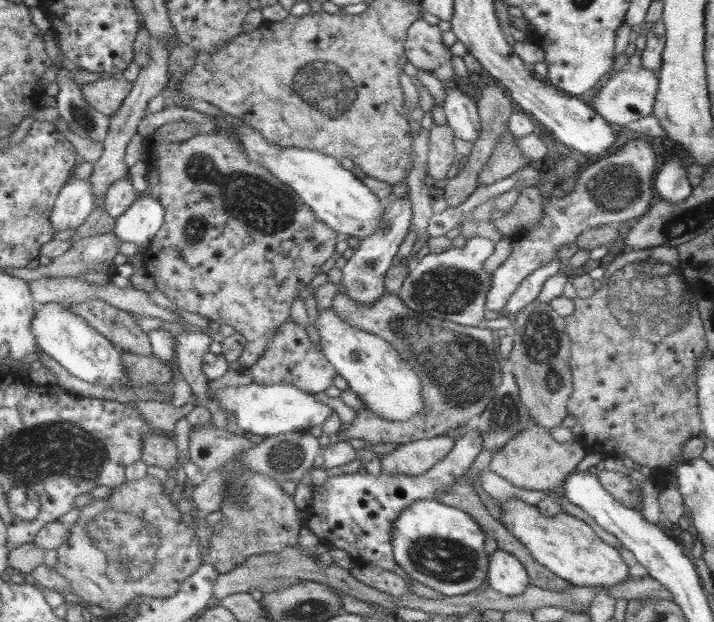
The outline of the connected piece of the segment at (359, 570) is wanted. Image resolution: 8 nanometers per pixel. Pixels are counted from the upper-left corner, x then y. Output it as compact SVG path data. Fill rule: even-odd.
M359 564L351 570L351 575L376 590L388 592L393 596L400 596L408 593L406 582L400 575L384 570L373 564Z

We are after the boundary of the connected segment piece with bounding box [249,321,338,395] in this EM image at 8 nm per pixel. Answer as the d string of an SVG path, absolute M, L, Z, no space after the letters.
M288 321L277 328L273 338L269 340L267 349L249 369L249 373L252 383L289 384L313 395L330 388L334 378L338 377L336 369L328 363L320 346L310 341L303 325Z

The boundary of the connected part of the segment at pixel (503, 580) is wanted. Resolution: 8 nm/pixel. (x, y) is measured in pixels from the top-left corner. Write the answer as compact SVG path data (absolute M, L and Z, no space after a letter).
M502 549L489 556L487 580L494 590L508 596L522 594L530 585L524 565Z

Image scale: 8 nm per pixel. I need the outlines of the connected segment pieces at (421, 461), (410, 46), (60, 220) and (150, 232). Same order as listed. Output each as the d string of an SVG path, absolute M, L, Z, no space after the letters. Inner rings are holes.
M443 434L400 445L382 456L381 470L389 475L422 474L442 460L454 445L455 440Z
M422 17L412 22L404 48L407 60L443 84L454 76L451 48L444 45L442 32L437 25L428 24Z
M70 179L60 189L49 216L52 227L62 230L76 229L95 209L95 196L88 179Z
M147 191L115 218L116 226L112 232L122 243L134 243L144 252L164 224L164 215L164 205L159 197L154 198Z

